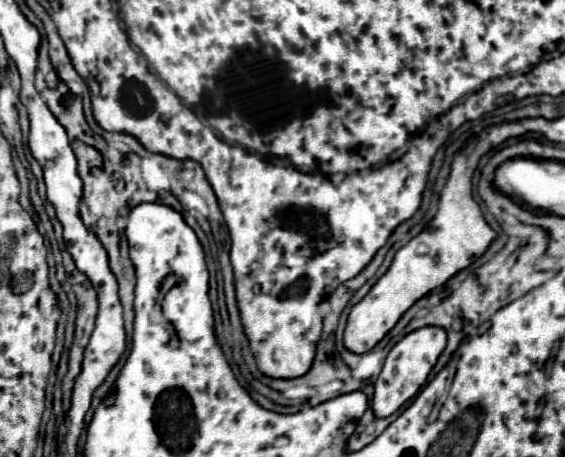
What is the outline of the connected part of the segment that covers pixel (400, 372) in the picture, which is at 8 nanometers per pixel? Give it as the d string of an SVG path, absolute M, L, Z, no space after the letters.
M425 326L425 328L409 332L407 336L403 336L403 340L399 340L391 348L391 352L385 358L383 370L375 382L375 396L371 402L375 418L391 416L393 412L397 412L407 400L411 400L421 390L421 386L427 382L429 372L433 370L437 358L445 350L445 344L447 344L447 332L443 328Z

